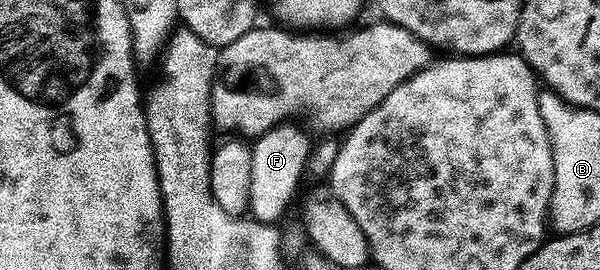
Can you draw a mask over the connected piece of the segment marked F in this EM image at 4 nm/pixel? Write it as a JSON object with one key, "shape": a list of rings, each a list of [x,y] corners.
{"shape":[[[283,121],[271,127],[266,133],[255,136],[251,144],[250,161],[250,205],[251,218],[257,223],[279,224],[278,221],[288,211],[300,178],[305,178],[308,165],[309,132],[303,126],[295,127],[295,122]]]}

